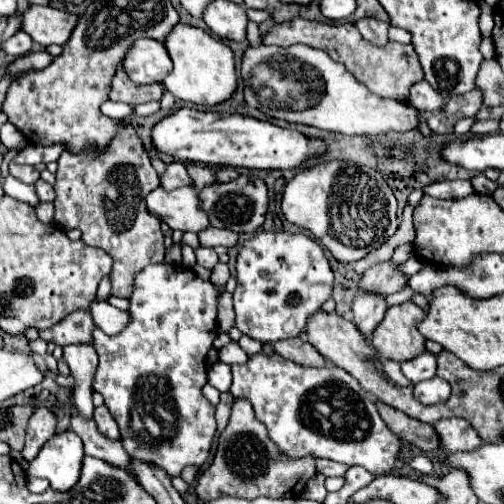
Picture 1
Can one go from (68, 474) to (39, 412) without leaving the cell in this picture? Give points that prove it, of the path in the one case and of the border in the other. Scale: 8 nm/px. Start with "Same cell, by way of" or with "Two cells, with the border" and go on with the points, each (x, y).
Two cells, with the border (29, 462), (38, 456), (44, 443), (57, 433)

